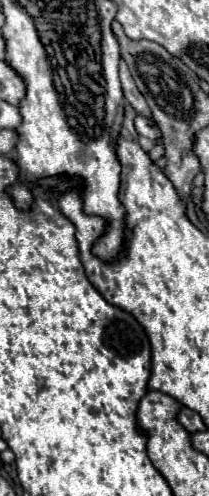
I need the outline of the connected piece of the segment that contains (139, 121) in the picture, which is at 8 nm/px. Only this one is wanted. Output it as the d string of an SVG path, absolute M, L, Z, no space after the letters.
M138 115L136 121L134 121L134 125L136 125L136 131L138 131L140 135L144 135L144 137L148 137L148 139L152 139L152 141L160 141L160 139L162 139L162 131L158 129L158 125L156 125L150 117Z

